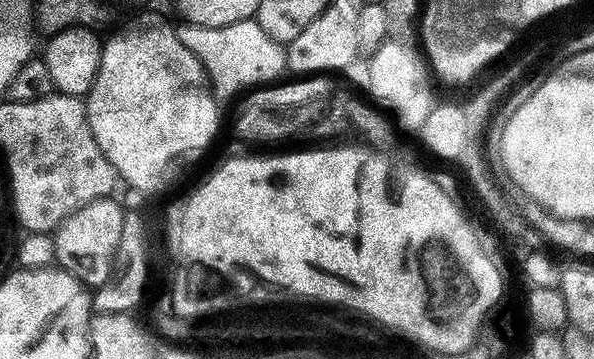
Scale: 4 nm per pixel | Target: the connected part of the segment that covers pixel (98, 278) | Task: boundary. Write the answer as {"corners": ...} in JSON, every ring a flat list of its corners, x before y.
{"corners":[[101,197,98,201,92,201,81,209,76,209,67,220,56,230,54,236,55,247,57,248,56,264,65,269,68,273,75,274,86,287,100,287,109,281,113,274,113,260,117,257,117,248,123,235,123,223,127,216,126,210,121,210,121,205,113,197]]}

